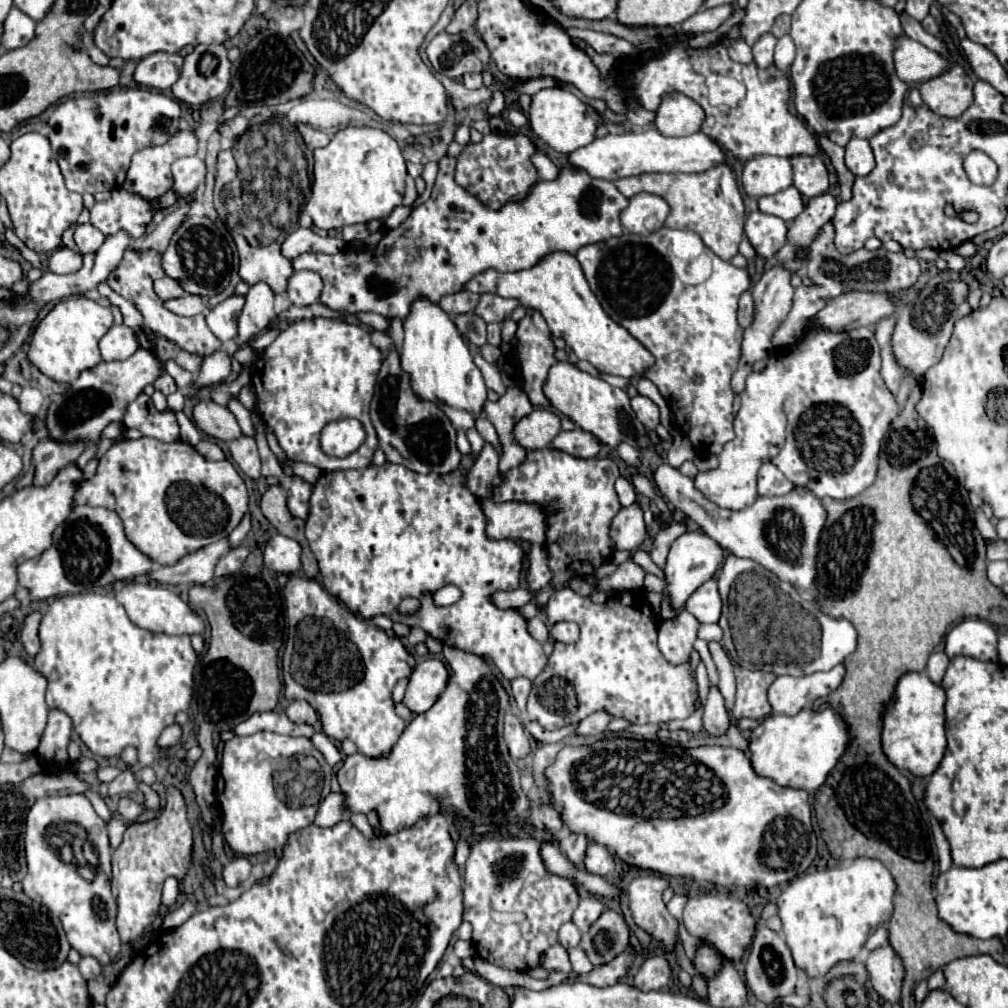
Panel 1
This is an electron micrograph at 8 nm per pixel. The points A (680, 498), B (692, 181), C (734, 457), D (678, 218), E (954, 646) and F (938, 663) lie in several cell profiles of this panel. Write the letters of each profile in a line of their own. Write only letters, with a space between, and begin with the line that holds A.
A
B D
C
E
F

